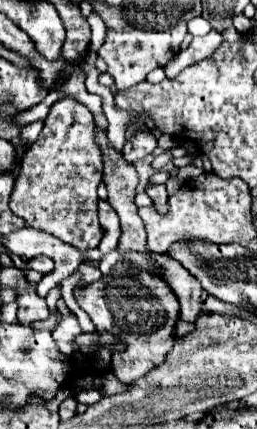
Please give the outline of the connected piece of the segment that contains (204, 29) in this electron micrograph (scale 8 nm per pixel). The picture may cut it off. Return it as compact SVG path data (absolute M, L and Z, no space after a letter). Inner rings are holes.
M196 17L187 22L188 32L193 36L204 36L211 30L211 25L208 20L202 17Z

